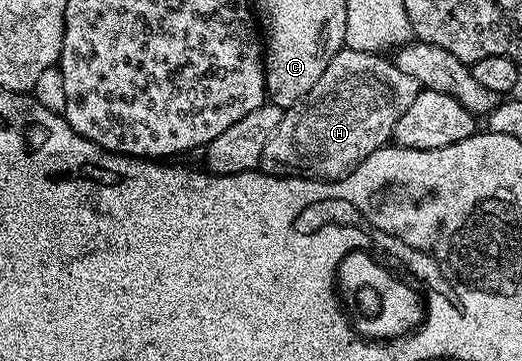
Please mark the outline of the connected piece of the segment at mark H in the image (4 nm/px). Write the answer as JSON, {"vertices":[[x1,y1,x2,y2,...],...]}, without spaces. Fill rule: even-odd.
{"vertices":[[340,49,304,102,282,112,275,135,263,147,260,172,276,177,338,181,355,171,367,155,390,144,395,123,415,103,415,95,422,87,387,58,367,51]]}

